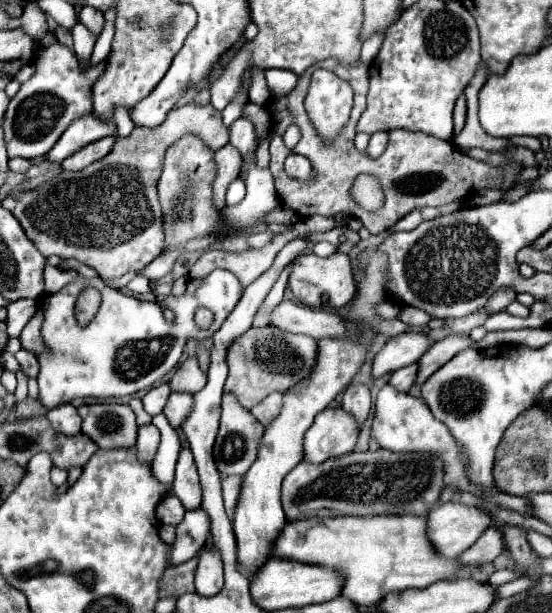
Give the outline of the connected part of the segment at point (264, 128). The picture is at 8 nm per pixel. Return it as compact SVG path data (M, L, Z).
M249 102L243 110L243 116L249 116L253 122L255 122L255 128L259 130L259 138L263 140L267 134L269 134L269 128L271 128L271 114L267 112L265 106L257 106L253 102Z

